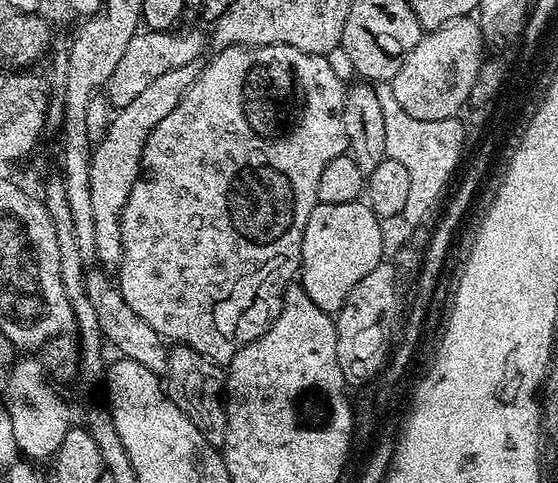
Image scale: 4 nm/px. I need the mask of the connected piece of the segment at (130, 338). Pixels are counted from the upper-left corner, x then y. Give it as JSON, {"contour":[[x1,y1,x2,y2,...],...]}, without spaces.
{"contour":[[92,270,85,277,86,295,98,314,98,325,101,326,101,334,109,345,116,347,121,357,125,360,138,362,138,366,146,366,146,370,157,374,167,373,168,370,168,348,163,336,158,335,130,306,126,306,126,298,122,298,120,285,115,279,112,280,107,271]]}

